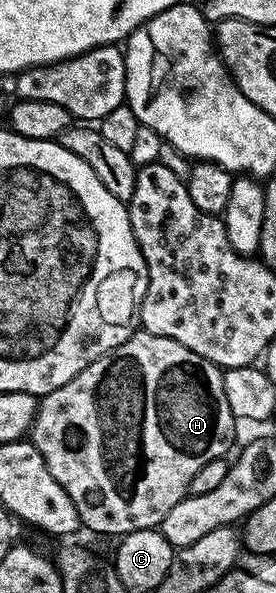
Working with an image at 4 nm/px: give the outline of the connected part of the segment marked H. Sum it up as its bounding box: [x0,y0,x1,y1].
[32,331,235,538]

